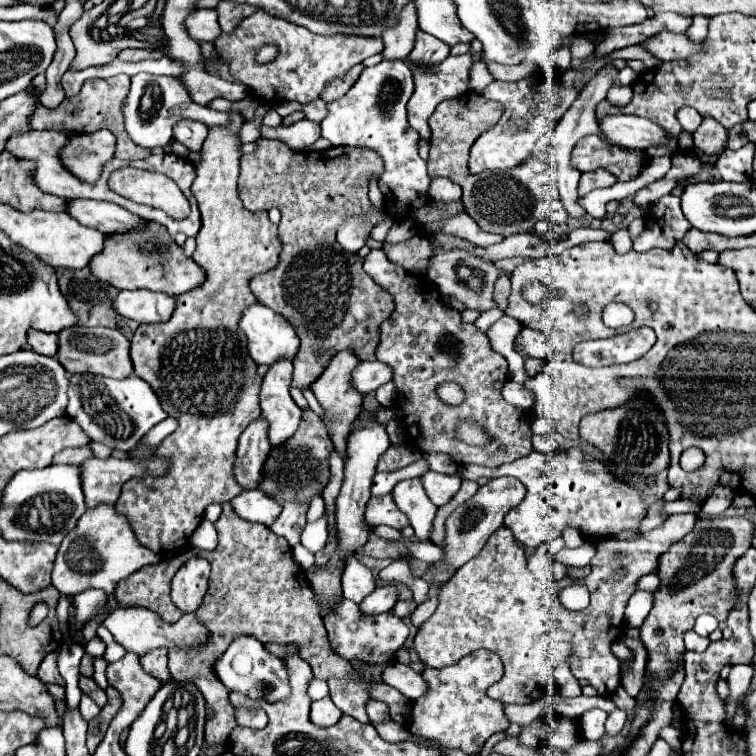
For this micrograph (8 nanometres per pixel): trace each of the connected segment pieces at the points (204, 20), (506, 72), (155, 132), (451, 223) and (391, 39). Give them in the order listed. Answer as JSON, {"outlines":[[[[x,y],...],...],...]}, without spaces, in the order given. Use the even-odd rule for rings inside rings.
{"outlines":[[[[201,8],[201,10],[195,10],[187,22],[185,22],[189,34],[203,42],[203,40],[215,40],[221,32],[217,32],[217,12],[215,8]]],[[[481,56],[481,60],[487,64],[489,71],[495,80],[519,81],[530,75],[525,74],[525,65],[522,65],[522,63],[514,66],[501,65],[489,61],[487,58],[483,59],[483,56]]],[[[137,74],[131,78],[131,90],[123,106],[125,114],[125,130],[131,140],[145,148],[165,146],[173,140],[173,126],[179,120],[199,120],[205,126],[229,126],[229,112],[219,112],[209,106],[197,106],[189,94],[185,92],[179,78],[173,76],[153,76],[153,74]]],[[[461,212],[461,214],[453,214],[453,218],[445,218],[445,226],[441,228],[443,232],[447,234],[453,234],[453,236],[459,236],[459,238],[465,238],[477,246],[491,246],[491,244],[497,244],[503,240],[503,236],[499,234],[489,234],[489,232],[483,232],[475,220]]],[[[413,2],[403,8],[399,14],[399,24],[393,28],[387,28],[381,34],[383,40],[383,60],[403,60],[413,48],[415,42],[415,32],[417,32],[417,12]]]]}

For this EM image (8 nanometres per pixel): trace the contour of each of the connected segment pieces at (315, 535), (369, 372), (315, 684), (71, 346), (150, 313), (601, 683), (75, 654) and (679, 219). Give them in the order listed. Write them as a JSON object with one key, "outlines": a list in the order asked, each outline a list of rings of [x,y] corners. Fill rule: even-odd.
{"outlines":[[[[321,518],[321,520],[317,520],[315,524],[307,524],[307,526],[305,526],[303,536],[301,536],[301,544],[303,544],[309,552],[315,554],[315,552],[323,550],[328,536],[327,522],[325,522],[325,518]]],[[[359,362],[351,372],[353,388],[361,394],[369,394],[377,390],[381,384],[391,380],[391,370],[383,362]]],[[[313,678],[307,686],[307,694],[311,700],[321,700],[325,696],[329,696],[329,688],[327,688],[327,682],[325,680],[319,680],[319,678]]],[[[71,326],[61,330],[59,336],[59,350],[57,360],[65,366],[69,374],[101,374],[109,378],[125,378],[131,374],[133,364],[129,358],[129,340],[113,328],[85,328],[85,326]]],[[[121,290],[113,300],[117,314],[135,322],[165,322],[171,318],[175,300],[161,292],[149,290]]],[[[673,514],[669,516],[663,526],[643,534],[641,538],[623,542],[623,540],[607,540],[601,546],[597,546],[597,554],[591,560],[591,574],[575,580],[575,578],[563,578],[559,582],[537,582],[533,580],[531,572],[527,570],[527,558],[521,546],[517,546],[513,534],[509,528],[501,526],[483,546],[483,550],[471,558],[469,562],[465,562],[455,574],[453,580],[449,580],[443,588],[441,588],[441,600],[439,600],[439,608],[435,610],[435,614],[421,624],[421,628],[415,634],[413,640],[413,648],[419,654],[421,662],[429,668],[445,668],[445,666],[453,666],[457,664],[463,656],[485,648],[495,652],[505,668],[505,674],[499,682],[495,682],[493,686],[489,686],[487,696],[493,700],[501,700],[503,704],[529,704],[533,700],[539,700],[545,696],[547,690],[555,690],[555,680],[551,674],[551,666],[547,662],[547,646],[551,642],[567,642],[571,644],[571,654],[567,658],[569,668],[573,672],[575,678],[587,678],[589,684],[599,692],[599,694],[613,694],[619,688],[619,660],[613,656],[611,652],[611,642],[615,638],[619,638],[623,634],[623,612],[627,606],[629,596],[635,590],[635,582],[653,572],[657,568],[657,560],[663,552],[669,550],[669,546],[673,542],[679,542],[685,534],[689,534],[693,530],[697,516],[695,514]],[[621,552],[623,558],[621,560],[613,560],[613,554]],[[625,566],[625,576],[621,580],[613,580],[613,574],[617,574],[621,568]],[[571,584],[585,584],[591,592],[591,604],[585,610],[579,612],[571,612],[567,608],[563,608],[563,604],[559,602],[559,592]]],[[[81,644],[65,646],[59,654],[59,672],[65,680],[65,696],[67,696],[67,708],[69,710],[75,710],[79,706],[79,698],[81,698],[81,690],[77,688],[81,658],[83,658],[83,646]]],[[[669,194],[655,202],[647,214],[647,230],[633,240],[633,250],[645,252],[651,248],[673,248],[691,228],[681,212],[679,198]]]]}

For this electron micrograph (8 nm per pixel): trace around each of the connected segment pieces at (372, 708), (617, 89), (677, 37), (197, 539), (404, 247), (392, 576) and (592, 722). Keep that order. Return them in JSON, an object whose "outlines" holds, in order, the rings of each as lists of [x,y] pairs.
{"outlines":[[[[369,700],[367,704],[367,714],[371,724],[381,724],[381,722],[389,722],[389,708],[383,702],[377,700]]],[[[615,84],[615,86],[609,88],[609,94],[607,94],[607,102],[611,106],[627,106],[631,102],[631,98],[633,98],[631,86],[619,86],[619,84]]],[[[661,32],[645,42],[641,42],[655,58],[667,62],[667,60],[685,60],[691,58],[693,54],[701,54],[705,48],[705,40],[701,42],[689,42],[687,34],[673,34],[673,32]]],[[[203,518],[201,524],[197,526],[197,530],[193,532],[189,544],[191,544],[191,546],[197,546],[197,548],[213,550],[213,548],[217,546],[217,530],[215,530],[213,522],[209,522],[207,518]]],[[[415,234],[413,238],[399,244],[383,244],[383,250],[393,264],[407,270],[425,270],[427,258],[431,257],[431,246],[425,238]]],[[[397,558],[397,560],[393,560],[387,568],[383,568],[381,570],[381,574],[379,574],[383,580],[387,580],[387,582],[403,582],[403,584],[407,584],[407,586],[411,586],[415,580],[413,580],[413,576],[411,576],[411,570],[409,570],[409,564],[407,564],[407,560],[405,558]]],[[[593,708],[593,710],[587,710],[583,716],[579,716],[579,728],[581,728],[581,734],[585,740],[599,740],[605,730],[603,730],[603,724],[607,720],[607,712],[599,710],[599,708]]]]}

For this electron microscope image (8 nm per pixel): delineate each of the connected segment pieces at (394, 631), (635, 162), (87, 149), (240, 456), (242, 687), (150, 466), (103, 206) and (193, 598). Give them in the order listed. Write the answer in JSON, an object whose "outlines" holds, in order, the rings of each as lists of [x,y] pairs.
{"outlines":[[[[343,594],[337,604],[337,610],[333,610],[333,614],[329,614],[329,618],[325,620],[325,628],[329,632],[329,642],[337,654],[341,654],[351,662],[357,660],[367,664],[381,664],[391,660],[409,636],[409,626],[401,618],[397,618],[391,610],[379,616],[365,616],[357,612],[357,604],[347,600]]],[[[585,136],[575,144],[571,152],[571,164],[579,172],[591,172],[605,168],[615,174],[617,180],[627,182],[641,174],[649,158],[643,150],[627,150],[607,144],[601,136]]],[[[109,130],[91,134],[71,134],[59,150],[61,164],[87,184],[95,184],[103,166],[115,156],[115,136]]],[[[259,416],[239,436],[237,460],[235,460],[235,478],[247,490],[257,488],[257,484],[261,480],[261,466],[267,458],[267,452],[271,450],[267,430],[269,430],[269,424],[265,422],[263,416]]],[[[241,636],[241,638],[233,640],[231,646],[225,650],[225,654],[221,654],[215,660],[213,672],[223,682],[223,686],[227,690],[245,694],[251,700],[263,700],[265,698],[267,702],[279,702],[291,694],[289,672],[287,672],[285,662],[279,656],[267,652],[259,640],[249,638],[249,636]]],[[[89,458],[81,464],[81,486],[85,490],[85,504],[89,508],[107,502],[115,504],[119,498],[121,486],[135,476],[141,474],[153,474],[161,476],[165,474],[167,464],[161,462],[161,458],[151,458],[147,462],[137,460],[117,460],[117,458]]],[[[69,200],[67,214],[83,226],[101,230],[103,234],[125,232],[143,222],[139,216],[123,210],[121,206],[97,200]]],[[[189,558],[181,566],[171,584],[171,598],[183,612],[195,612],[207,590],[209,562],[205,558]]]]}

